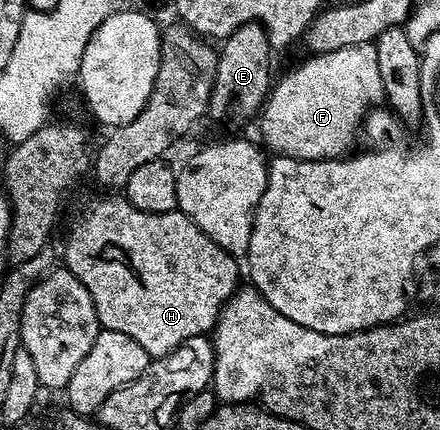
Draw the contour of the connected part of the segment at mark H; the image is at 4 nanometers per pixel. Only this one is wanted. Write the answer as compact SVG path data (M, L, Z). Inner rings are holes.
M123 195L104 196L108 197L90 202L88 210L69 227L64 253L62 249L63 264L90 293L101 326L130 335L146 347L152 359L172 353L186 339L211 334L220 309L241 284L242 269L236 266L237 258L218 247L185 213L147 213L138 211Z

